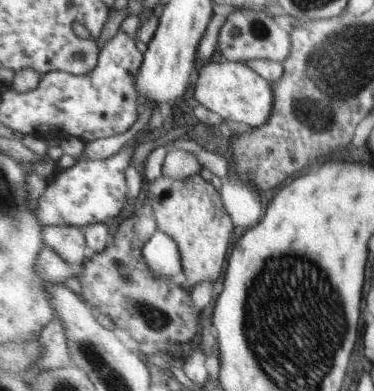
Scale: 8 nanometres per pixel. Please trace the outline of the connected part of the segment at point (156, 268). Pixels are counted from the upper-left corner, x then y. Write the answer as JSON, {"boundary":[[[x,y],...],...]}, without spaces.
{"boundary":[[[156,230],[141,249],[149,269],[157,276],[178,275],[183,271],[181,253],[177,243],[163,231]]]}

